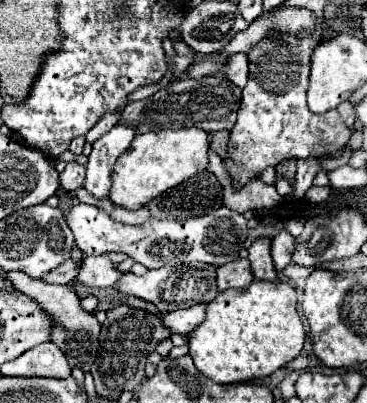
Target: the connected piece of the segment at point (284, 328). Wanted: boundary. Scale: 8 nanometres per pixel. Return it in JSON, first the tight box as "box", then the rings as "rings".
{"box":[189,281,305,383],"rings":[[[253,281],[245,289],[219,293],[207,305],[205,321],[189,333],[189,355],[195,367],[217,383],[263,379],[295,359],[305,343],[305,327],[297,313],[295,289],[285,283]]]}

